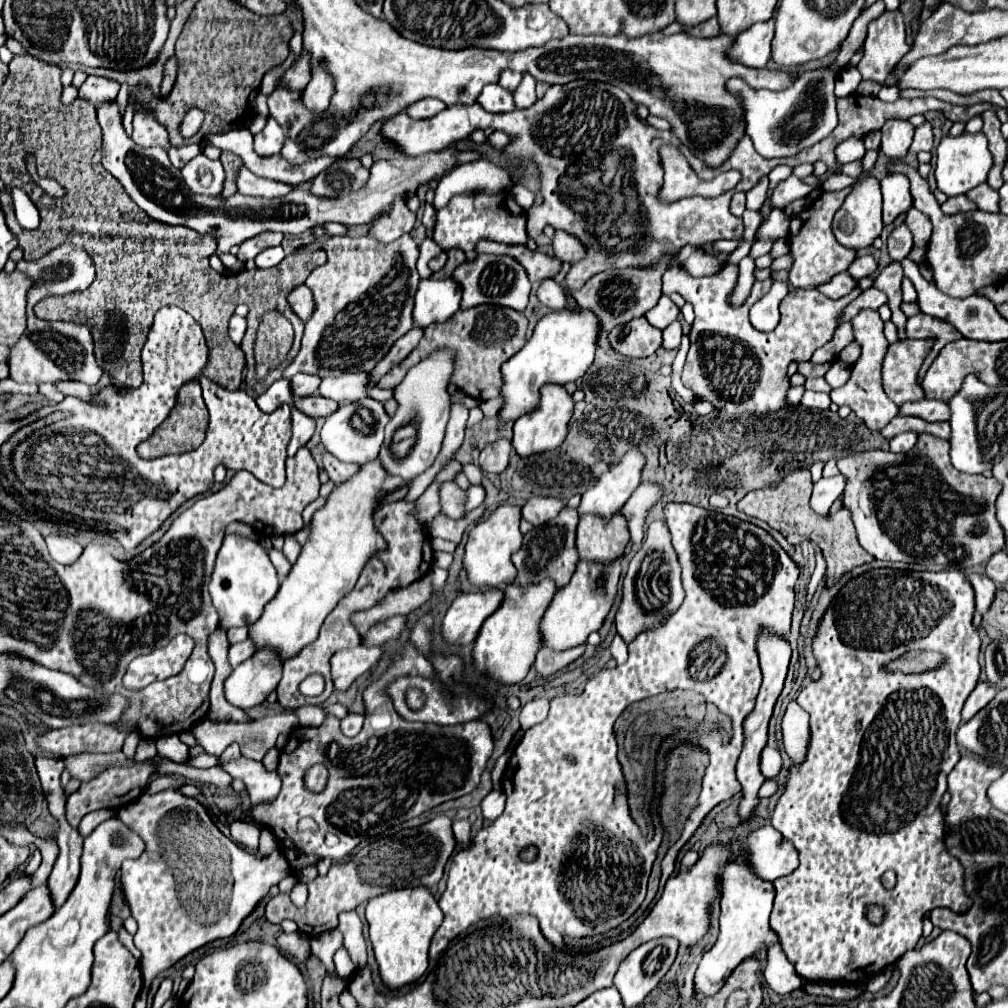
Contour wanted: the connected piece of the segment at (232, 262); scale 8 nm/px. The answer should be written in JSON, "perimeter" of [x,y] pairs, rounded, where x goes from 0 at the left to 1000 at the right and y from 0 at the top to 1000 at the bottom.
{"perimeter":[[[214,248],[213,252],[217,254],[223,266],[231,269],[231,271],[234,271],[234,269],[237,270],[243,266],[243,262],[229,251],[219,251],[218,249]]]}

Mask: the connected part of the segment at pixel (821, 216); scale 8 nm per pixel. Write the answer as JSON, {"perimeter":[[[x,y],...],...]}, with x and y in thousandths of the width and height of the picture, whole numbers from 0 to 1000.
{"perimeter":[[[844,188],[828,189],[828,191],[814,191],[813,197],[793,213],[785,217],[785,227],[783,227],[783,253],[787,255],[787,263],[783,267],[783,283],[785,285],[811,285],[818,279],[822,279],[826,273],[838,269],[844,259],[848,257],[850,249],[842,249],[842,245],[836,245],[826,229],[824,229],[824,219],[828,209],[834,205],[836,197],[840,195]]]}

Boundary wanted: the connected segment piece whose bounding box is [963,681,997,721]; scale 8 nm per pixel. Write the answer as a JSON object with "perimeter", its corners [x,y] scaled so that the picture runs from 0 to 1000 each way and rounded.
{"perimeter":[[[971,676],[969,682],[963,686],[963,689],[957,695],[955,715],[963,713],[971,703],[975,703],[987,691],[987,688],[989,688],[989,682],[983,682],[983,678],[979,678],[979,676]]]}

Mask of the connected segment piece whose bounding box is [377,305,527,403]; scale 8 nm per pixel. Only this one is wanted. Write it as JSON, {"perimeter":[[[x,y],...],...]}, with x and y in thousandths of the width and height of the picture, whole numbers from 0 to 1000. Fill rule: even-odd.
{"perimeter":[[[471,303],[467,307],[455,307],[443,320],[430,320],[428,324],[422,326],[422,332],[418,340],[408,348],[408,352],[392,362],[380,376],[376,376],[374,384],[378,386],[390,386],[400,378],[400,372],[404,368],[420,358],[428,348],[447,344],[451,348],[451,364],[447,370],[447,380],[455,384],[461,392],[477,398],[491,396],[495,394],[497,386],[497,360],[507,356],[519,342],[523,340],[523,316],[519,311],[505,307],[505,305],[495,305],[495,303]]]}

